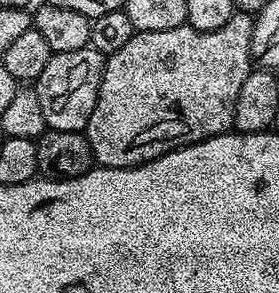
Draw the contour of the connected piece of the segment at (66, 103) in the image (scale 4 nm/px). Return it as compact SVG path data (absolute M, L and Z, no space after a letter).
M90 45L73 49L73 53L52 54L49 65L45 65L41 77L34 84L34 89L41 101L41 113L45 113L45 121L50 130L86 132L89 117L93 117L93 105L97 105L104 62L104 55Z

